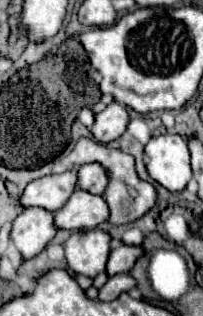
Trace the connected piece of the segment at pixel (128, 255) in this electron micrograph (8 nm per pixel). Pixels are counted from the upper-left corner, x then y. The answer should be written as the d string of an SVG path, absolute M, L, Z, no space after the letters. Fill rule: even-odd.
M120 245L116 249L112 249L106 271L108 275L118 275L118 273L128 273L132 269L132 265L144 255L144 247L132 247L132 245Z

